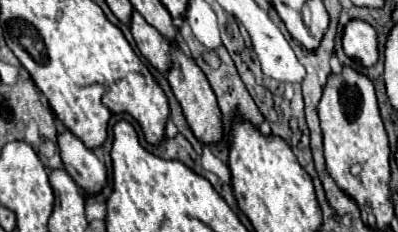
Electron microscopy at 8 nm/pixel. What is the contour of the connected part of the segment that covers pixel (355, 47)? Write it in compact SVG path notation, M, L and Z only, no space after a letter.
M349 21L343 33L343 49L349 59L361 63L363 67L373 67L379 59L377 33L365 21Z

